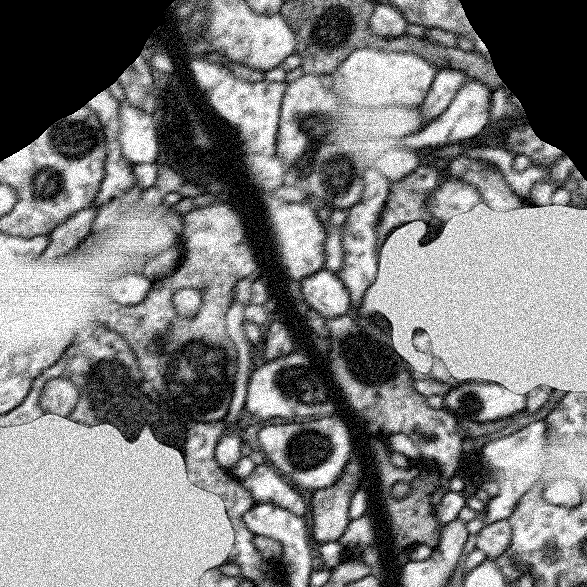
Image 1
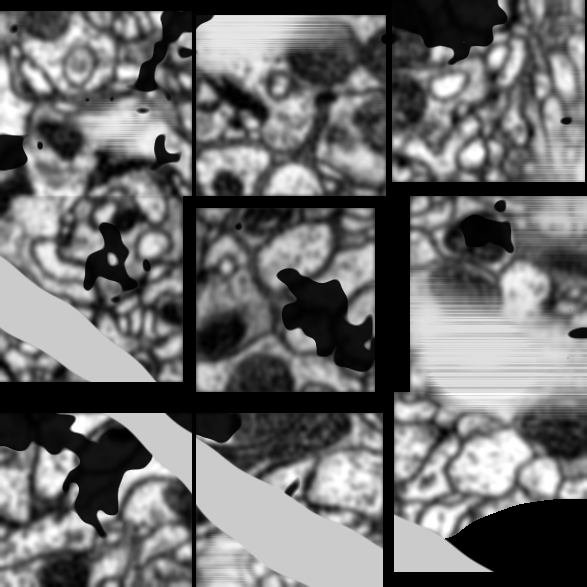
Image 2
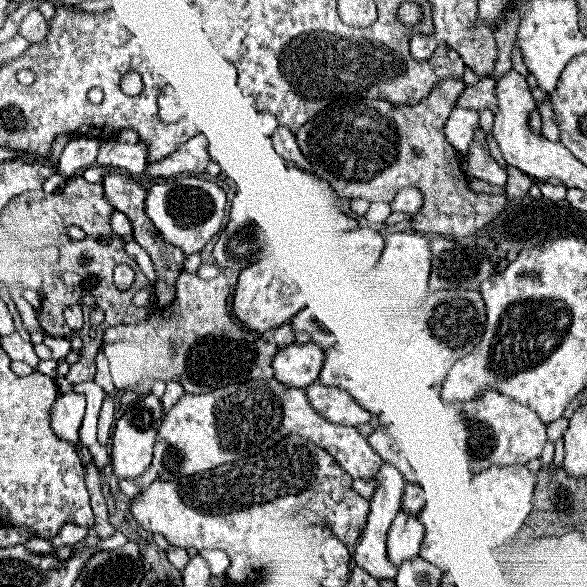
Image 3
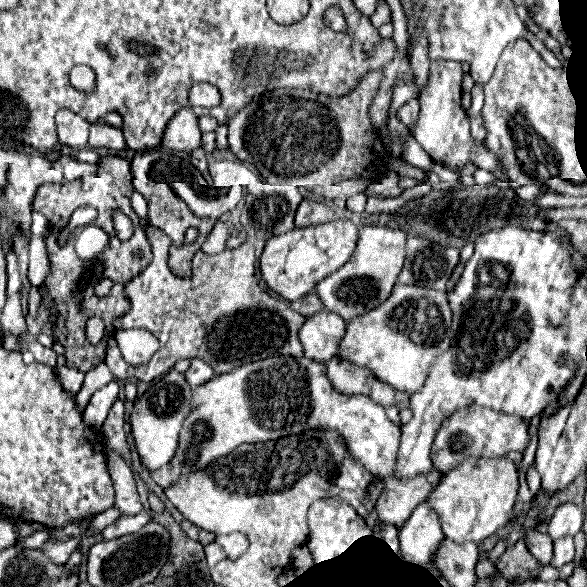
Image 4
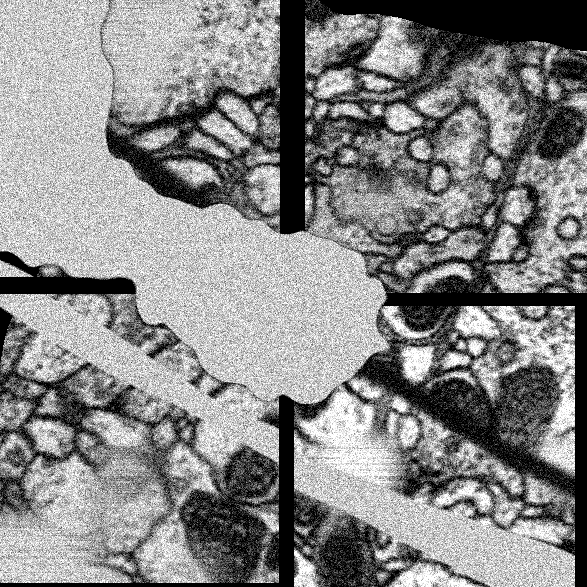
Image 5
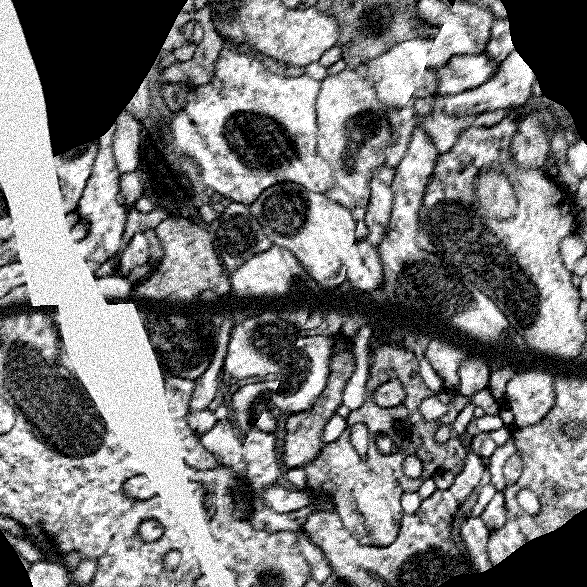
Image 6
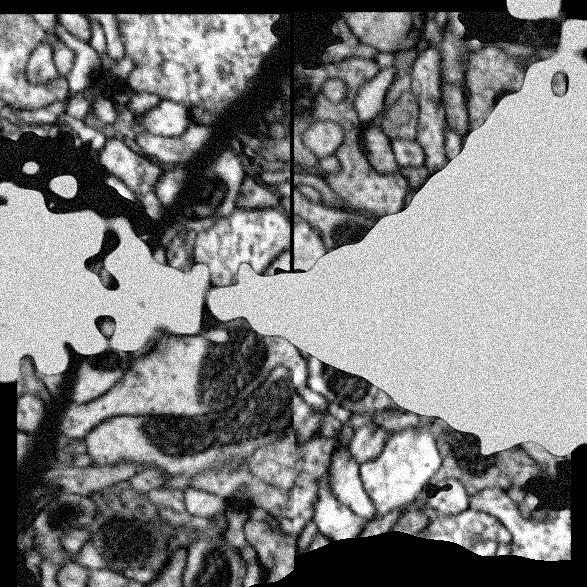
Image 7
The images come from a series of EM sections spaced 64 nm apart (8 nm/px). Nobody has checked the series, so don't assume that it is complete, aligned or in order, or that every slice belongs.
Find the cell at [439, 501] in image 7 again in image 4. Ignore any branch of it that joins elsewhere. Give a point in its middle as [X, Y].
[538, 543]

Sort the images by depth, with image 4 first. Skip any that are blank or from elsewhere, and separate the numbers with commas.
4, 5, 3, 6, 1, 7, 2

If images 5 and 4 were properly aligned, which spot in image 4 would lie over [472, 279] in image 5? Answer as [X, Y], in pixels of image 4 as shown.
[146, 159]

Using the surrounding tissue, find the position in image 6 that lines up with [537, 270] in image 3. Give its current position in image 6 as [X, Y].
[209, 167]

